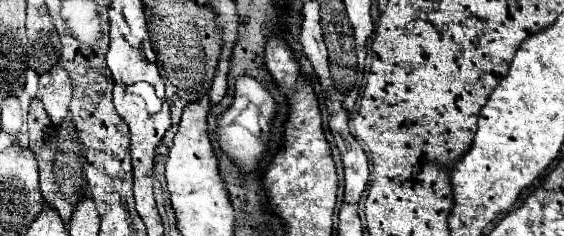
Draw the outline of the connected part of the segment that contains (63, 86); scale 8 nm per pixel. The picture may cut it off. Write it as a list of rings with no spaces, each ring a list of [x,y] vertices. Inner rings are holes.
[[[56,64],[50,72],[44,72],[40,76],[40,86],[36,96],[42,100],[44,110],[52,118],[54,124],[60,124],[66,114],[72,100],[72,84],[68,78],[68,72]]]

